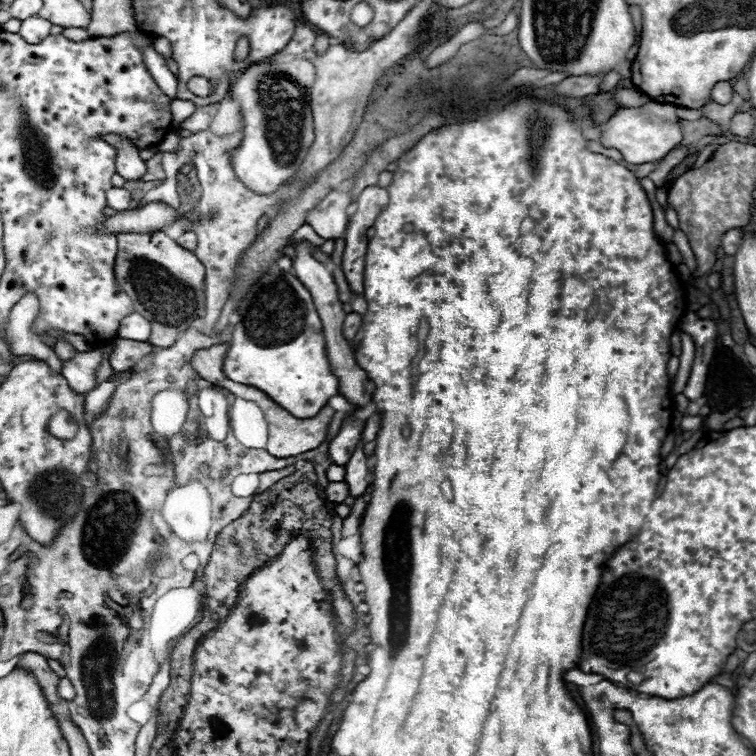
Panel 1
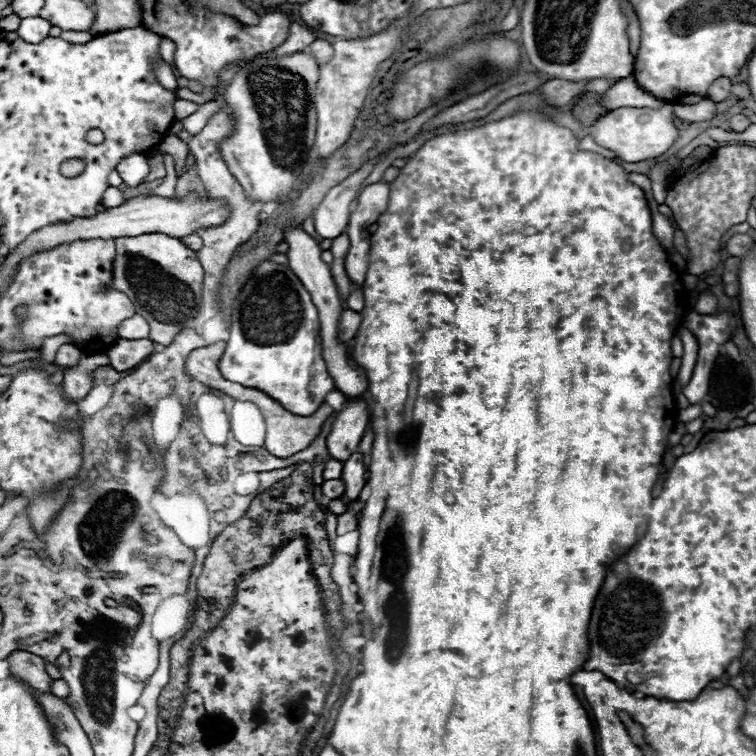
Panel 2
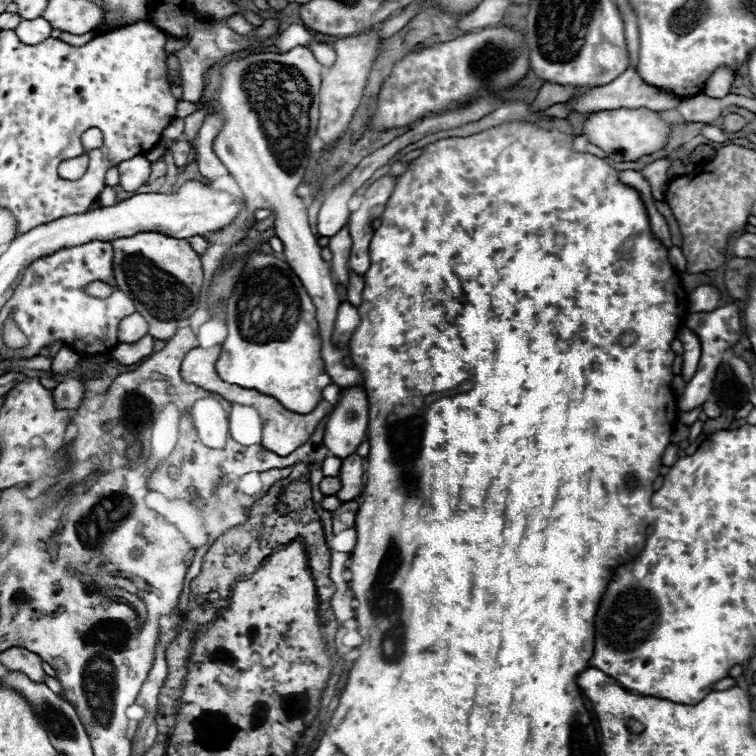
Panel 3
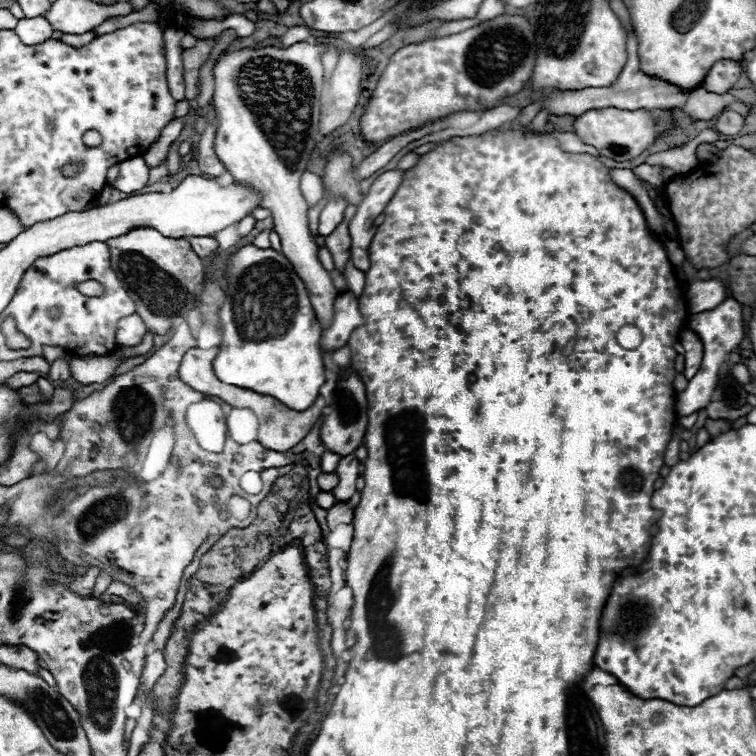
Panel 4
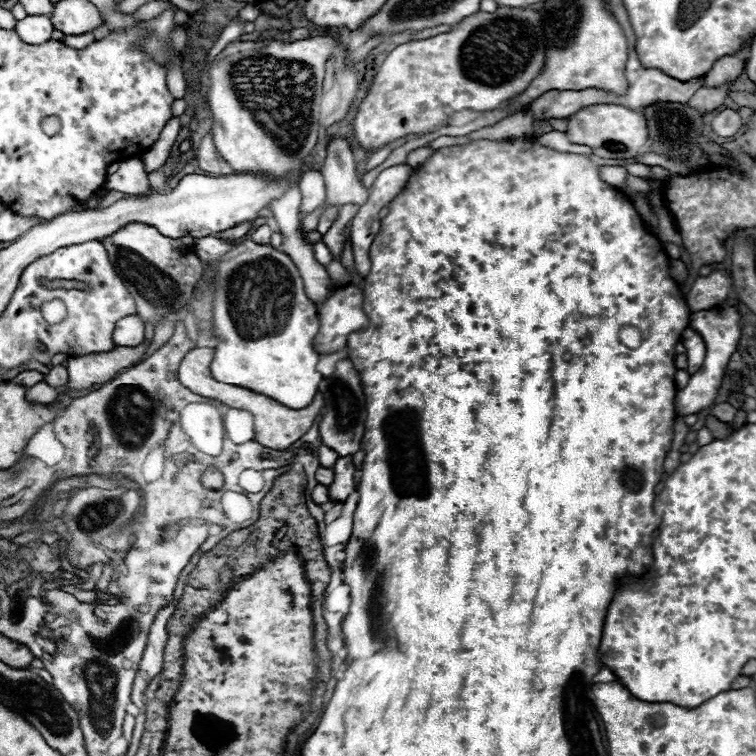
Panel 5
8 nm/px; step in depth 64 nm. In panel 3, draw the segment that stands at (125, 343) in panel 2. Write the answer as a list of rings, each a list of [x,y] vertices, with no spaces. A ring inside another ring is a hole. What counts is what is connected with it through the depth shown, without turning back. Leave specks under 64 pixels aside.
[[[146,334],[144,338],[140,338],[134,344],[118,344],[118,358],[112,358],[120,364],[134,364],[142,358],[146,358],[148,354],[152,354],[152,346],[154,346],[154,338],[150,334]]]

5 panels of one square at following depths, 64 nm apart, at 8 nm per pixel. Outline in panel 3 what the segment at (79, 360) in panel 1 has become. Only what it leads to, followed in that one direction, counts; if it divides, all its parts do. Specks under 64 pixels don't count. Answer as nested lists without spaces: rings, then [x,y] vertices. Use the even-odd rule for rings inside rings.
[[[66,378],[54,388],[54,404],[58,410],[74,410],[82,402],[84,384],[78,378]]]

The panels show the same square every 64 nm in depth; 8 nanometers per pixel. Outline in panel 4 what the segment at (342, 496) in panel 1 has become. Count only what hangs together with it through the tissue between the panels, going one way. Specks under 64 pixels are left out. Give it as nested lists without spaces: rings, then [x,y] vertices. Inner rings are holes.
[[[322,472],[322,474],[318,476],[318,486],[320,486],[324,492],[330,492],[336,484],[338,484],[338,476],[336,476],[334,472],[330,472],[330,474]]]

